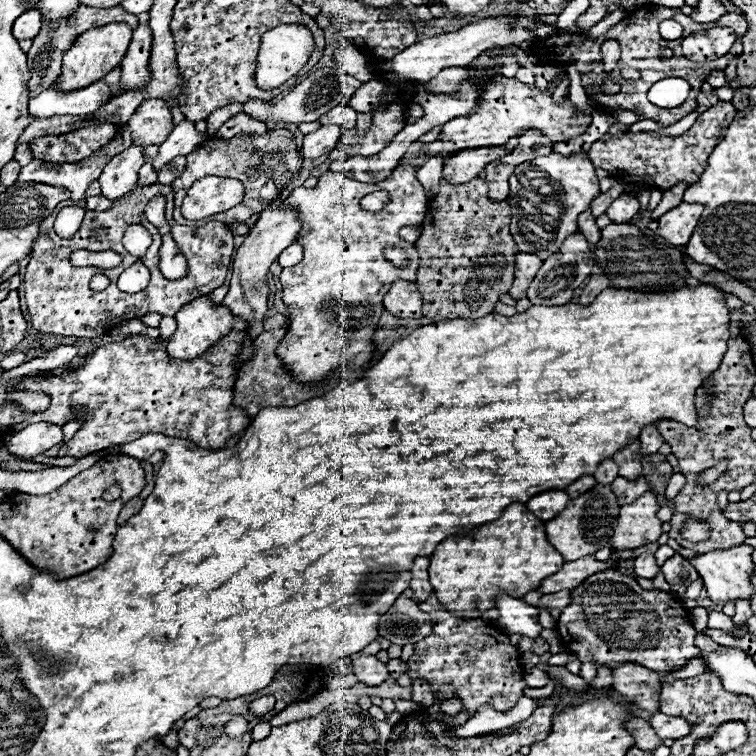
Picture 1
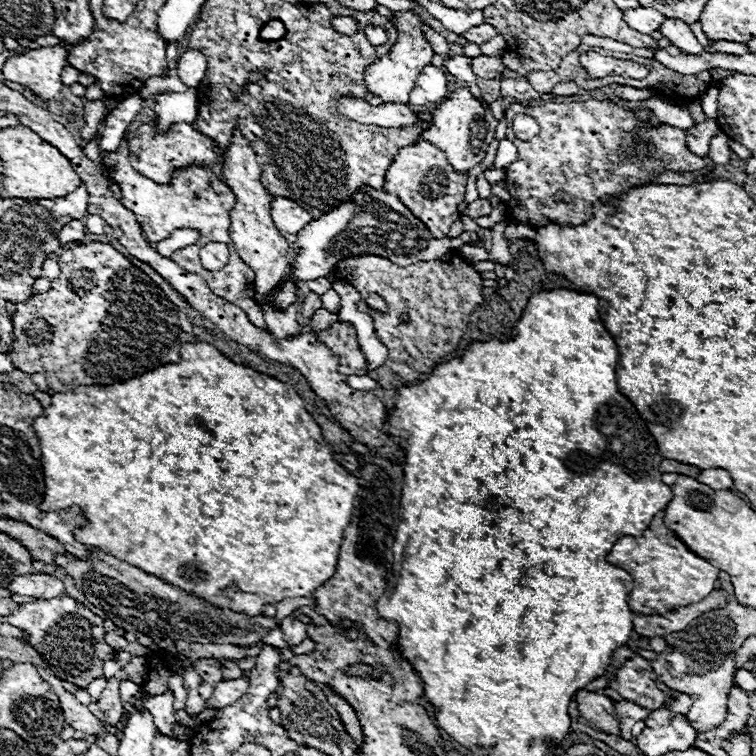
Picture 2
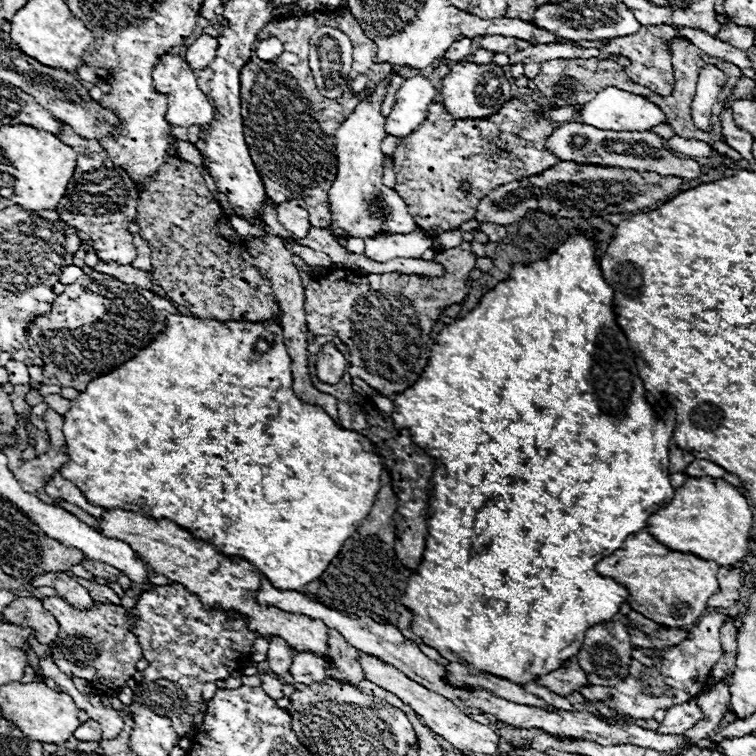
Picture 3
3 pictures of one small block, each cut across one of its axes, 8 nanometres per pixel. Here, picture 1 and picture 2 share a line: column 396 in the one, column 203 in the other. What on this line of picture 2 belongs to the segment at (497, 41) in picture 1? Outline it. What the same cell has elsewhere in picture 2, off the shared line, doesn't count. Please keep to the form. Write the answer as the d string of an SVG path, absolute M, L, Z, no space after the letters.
M186 50L180 56L176 70L178 70L178 78L188 88L196 88L208 70L208 60L200 50Z

